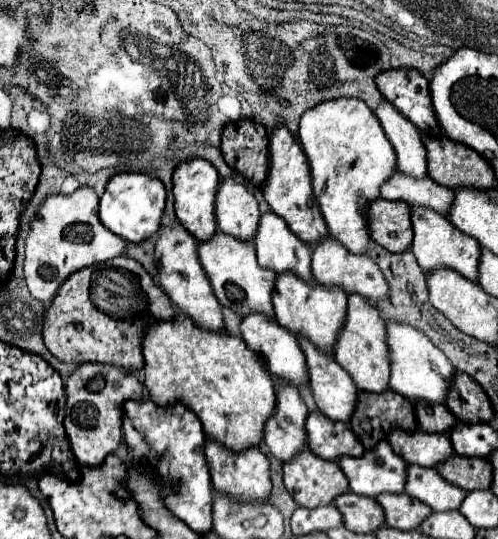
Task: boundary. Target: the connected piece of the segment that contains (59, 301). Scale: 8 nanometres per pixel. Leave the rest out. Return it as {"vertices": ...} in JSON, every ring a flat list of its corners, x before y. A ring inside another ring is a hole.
{"vertices":[[115,257,103,265,93,265,77,271,63,283,51,301,51,307,45,311,43,339,47,349,61,363,103,363,119,365,129,373,141,371,145,361,141,355,141,341,151,325,161,321,173,321,175,309,171,307,169,297,153,283,151,275,131,257]]}

